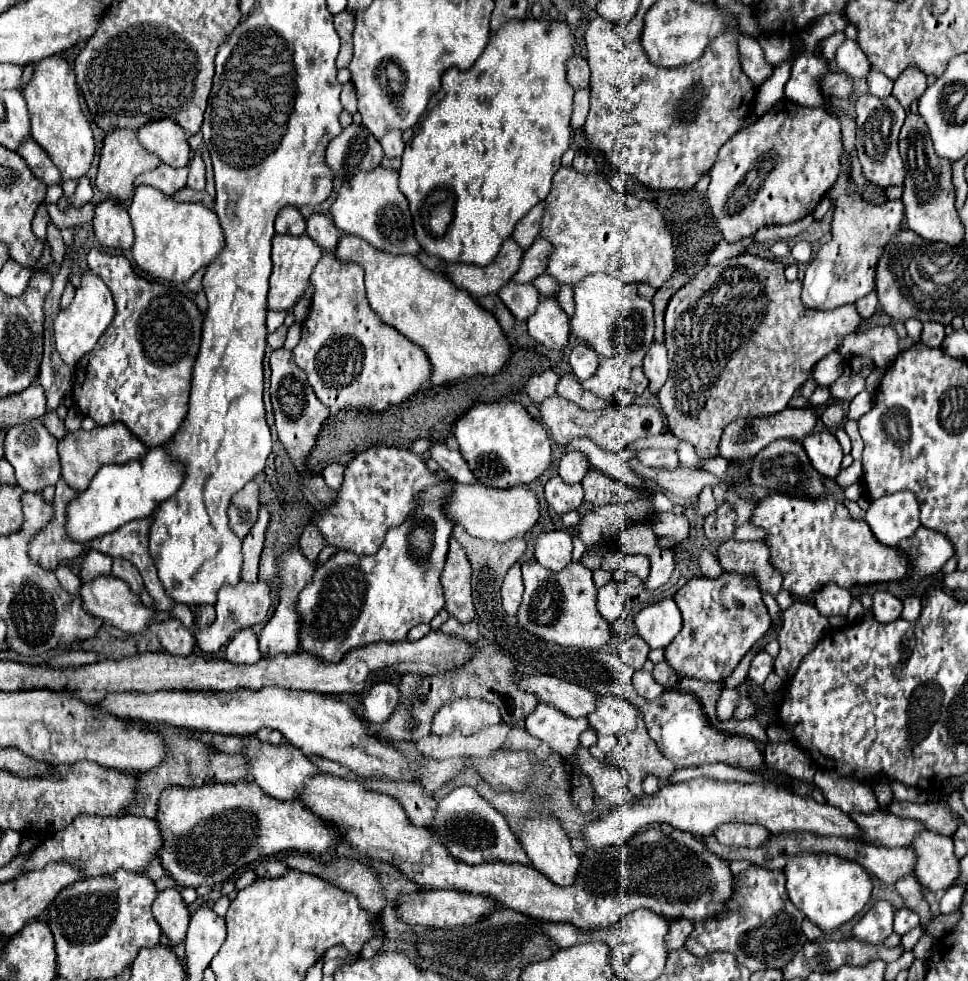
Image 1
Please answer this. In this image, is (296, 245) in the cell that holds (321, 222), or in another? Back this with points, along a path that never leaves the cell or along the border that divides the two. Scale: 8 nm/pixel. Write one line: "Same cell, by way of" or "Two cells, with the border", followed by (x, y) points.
Two cells, with the border (306, 233), (317, 244), (319, 244), (321, 248), (323, 248), (324, 253)

